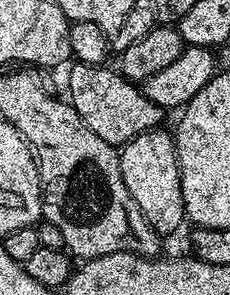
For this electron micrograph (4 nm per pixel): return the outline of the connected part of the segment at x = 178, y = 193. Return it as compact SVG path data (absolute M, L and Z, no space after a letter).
M159 127L138 134L138 138L134 138L129 144L123 145L119 149L119 154L120 165L122 166L122 182L126 182L126 190L130 190L130 198L134 198L134 202L138 202L138 210L142 210L146 222L150 222L153 230L162 238L168 238L171 232L179 230L180 223L185 223L186 217L182 202L182 182L180 181L176 142L171 131L164 131L163 127Z

